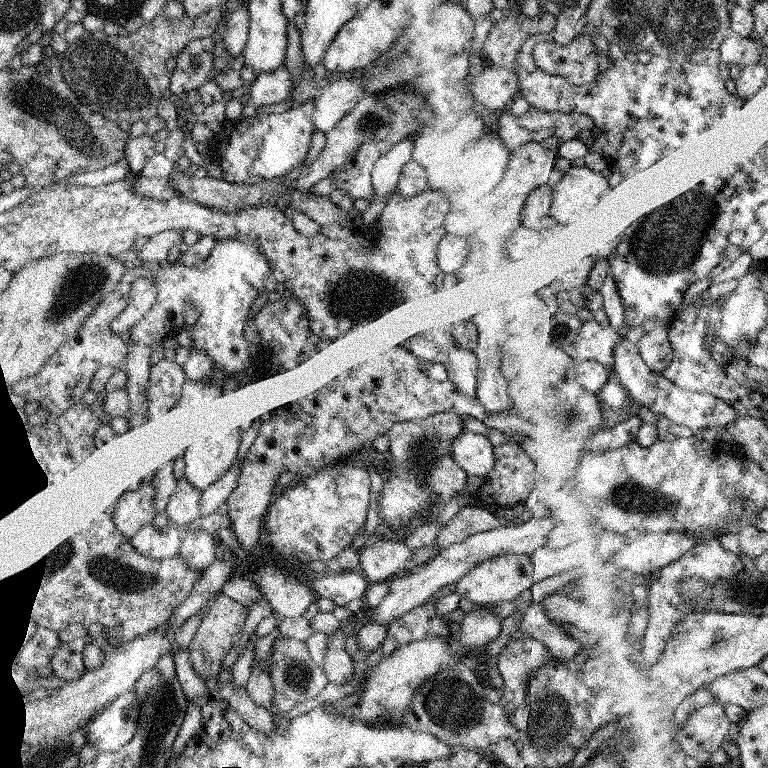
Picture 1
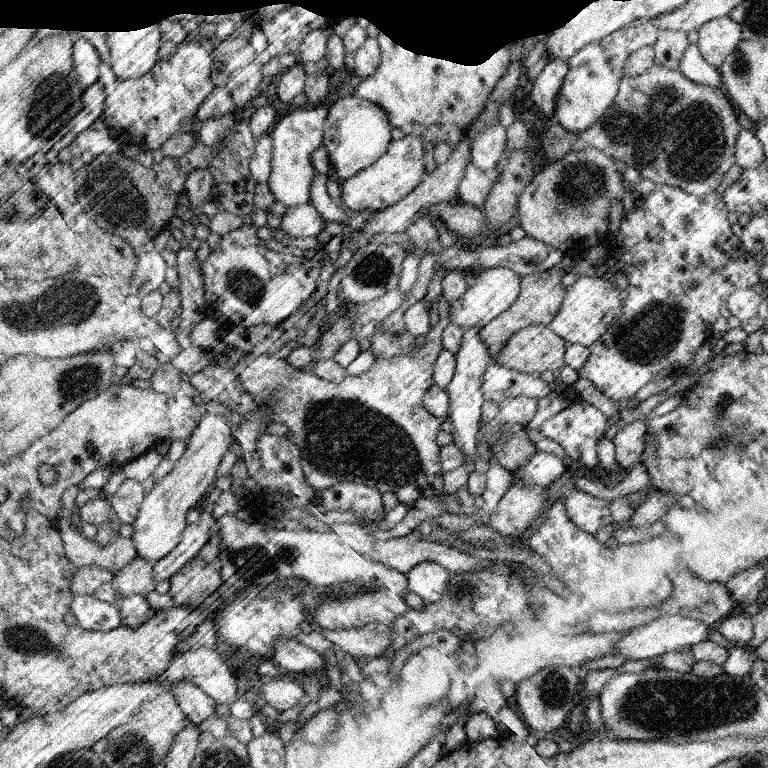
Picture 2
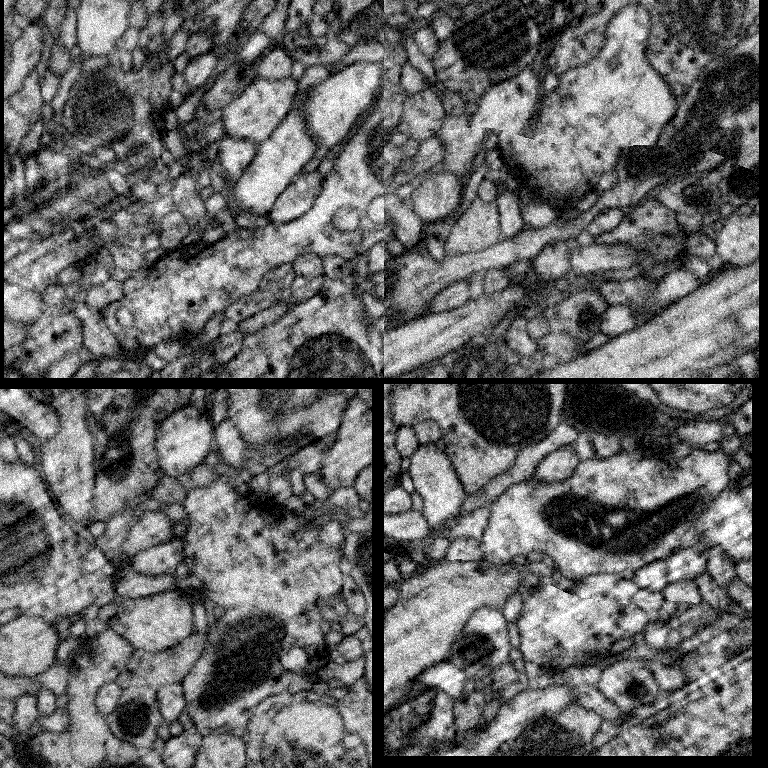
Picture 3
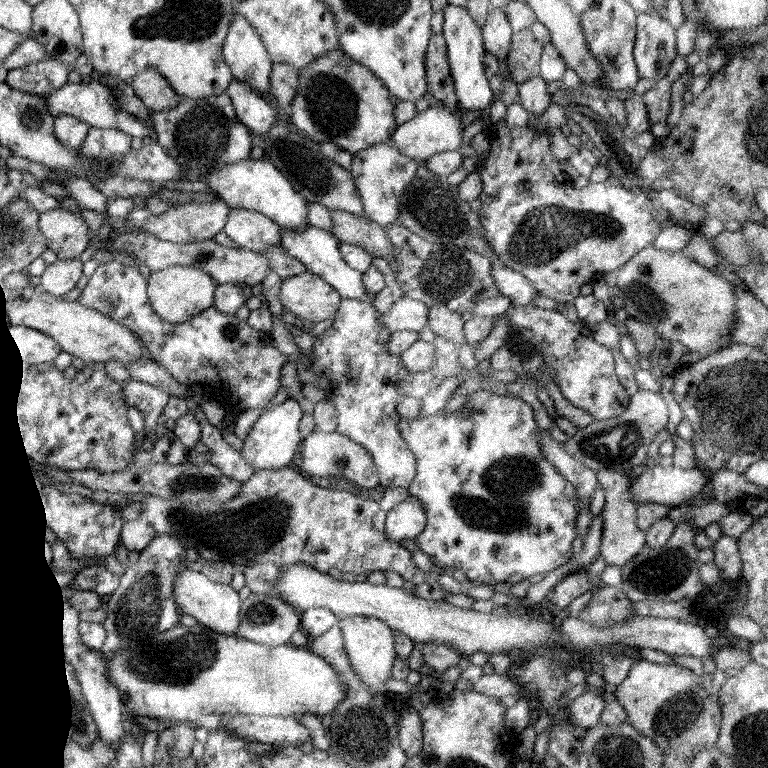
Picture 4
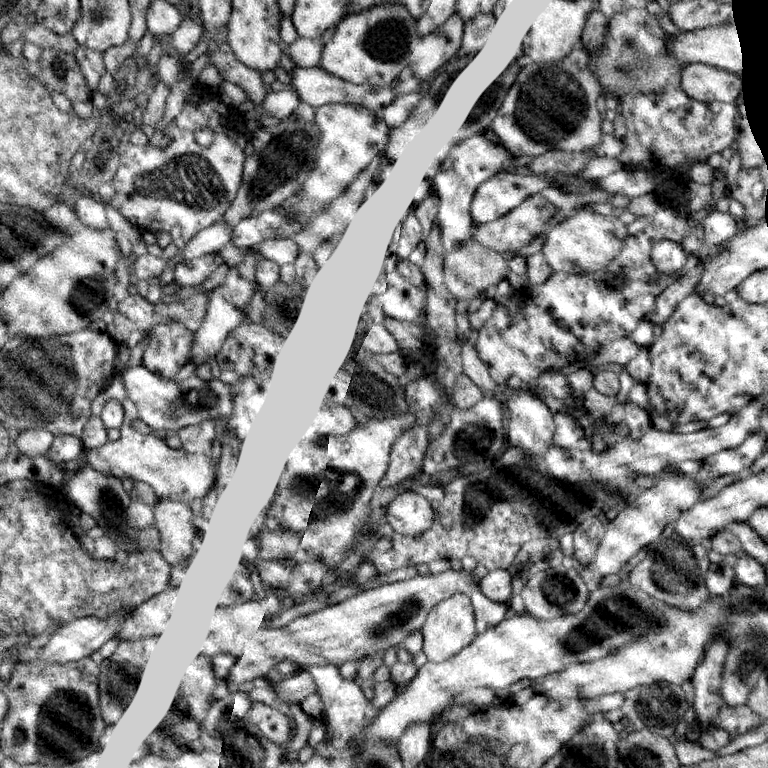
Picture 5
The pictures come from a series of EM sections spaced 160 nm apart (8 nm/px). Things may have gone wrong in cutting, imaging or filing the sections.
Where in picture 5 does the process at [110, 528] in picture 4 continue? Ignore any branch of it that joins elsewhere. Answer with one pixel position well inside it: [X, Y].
[731, 462]

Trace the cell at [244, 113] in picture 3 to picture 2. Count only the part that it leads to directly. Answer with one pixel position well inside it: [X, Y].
[297, 134]

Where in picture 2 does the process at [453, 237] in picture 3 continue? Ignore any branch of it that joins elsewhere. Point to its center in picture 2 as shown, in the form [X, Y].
[134, 750]

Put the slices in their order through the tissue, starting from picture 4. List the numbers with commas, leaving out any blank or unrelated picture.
4, 5, 2, 1, 3

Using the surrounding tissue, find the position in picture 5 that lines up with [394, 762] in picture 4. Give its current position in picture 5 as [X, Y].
[440, 743]

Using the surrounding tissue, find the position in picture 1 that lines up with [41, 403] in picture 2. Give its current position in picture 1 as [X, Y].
[72, 297]

